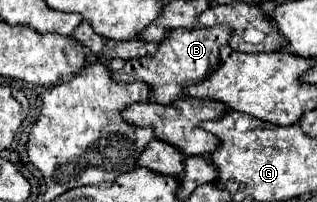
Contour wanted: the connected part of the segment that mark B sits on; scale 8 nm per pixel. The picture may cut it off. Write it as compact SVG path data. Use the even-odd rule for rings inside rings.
M226 26L194 28L194 30L178 28L160 42L162 46L158 46L156 54L132 60L134 70L140 76L140 80L150 86L150 90L154 94L152 102L172 104L174 100L184 96L184 90L190 84L206 80L208 72L214 72L214 68L220 66L220 48L228 46L228 42L230 42L230 28L226 28Z

